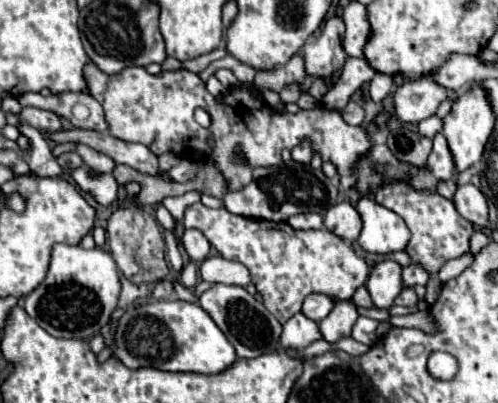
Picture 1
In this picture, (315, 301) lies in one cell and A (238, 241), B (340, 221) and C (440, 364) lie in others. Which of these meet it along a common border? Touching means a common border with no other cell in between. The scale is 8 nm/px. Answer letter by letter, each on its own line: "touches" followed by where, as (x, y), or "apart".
A: touches (310, 294)
B: apart
C: apart

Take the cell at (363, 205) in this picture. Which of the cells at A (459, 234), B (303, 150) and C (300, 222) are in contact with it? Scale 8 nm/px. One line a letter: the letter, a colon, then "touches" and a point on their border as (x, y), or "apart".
A: touches (397, 214)
B: apart
C: apart

